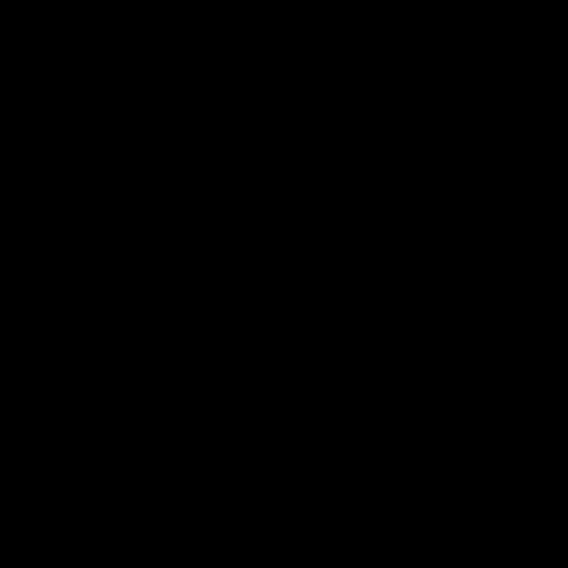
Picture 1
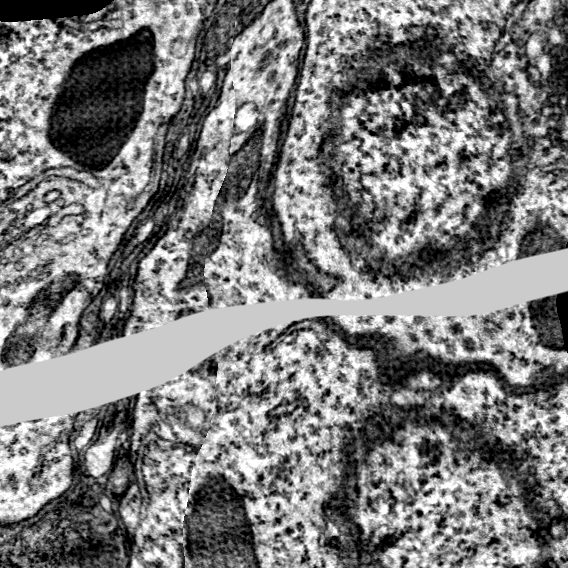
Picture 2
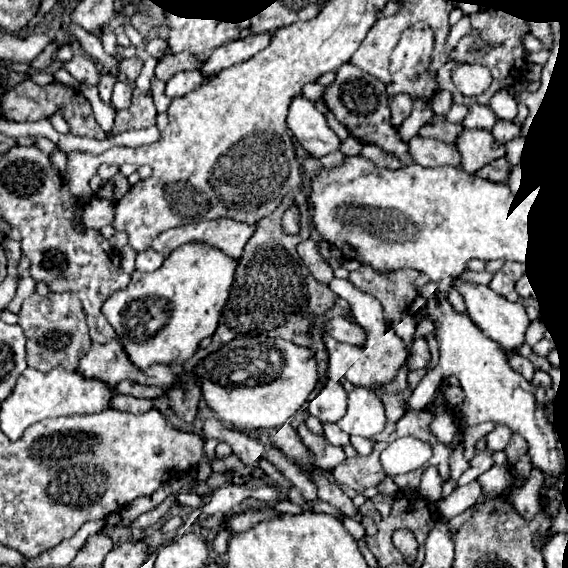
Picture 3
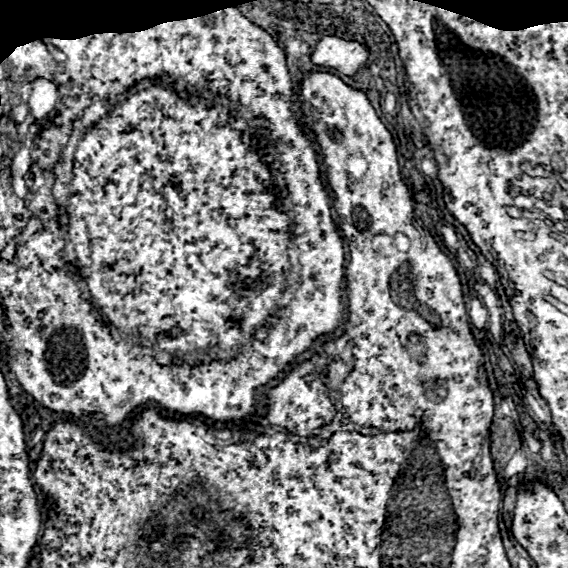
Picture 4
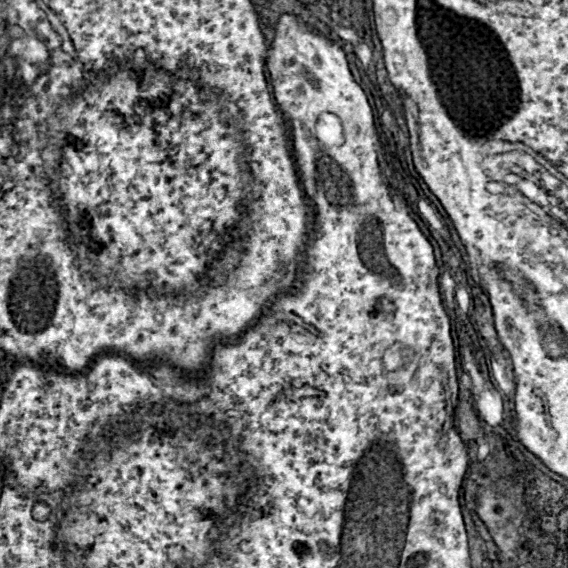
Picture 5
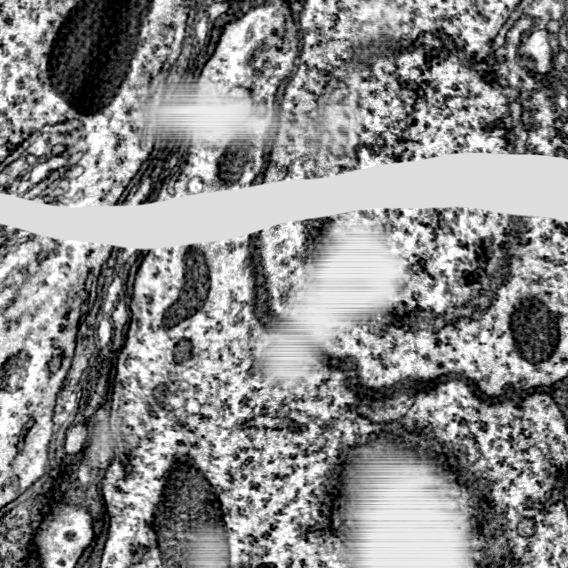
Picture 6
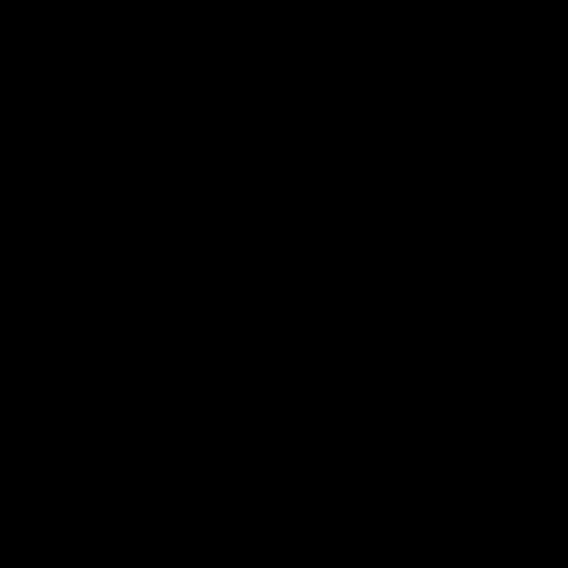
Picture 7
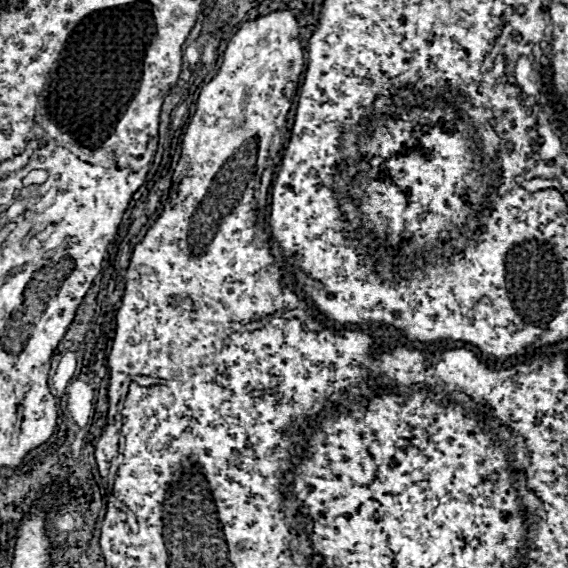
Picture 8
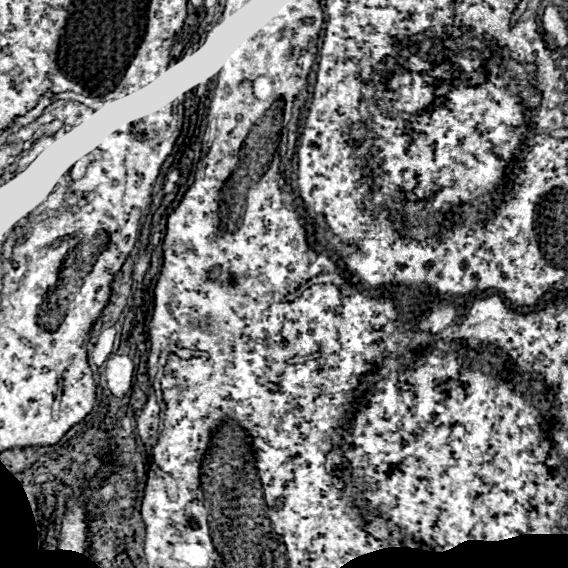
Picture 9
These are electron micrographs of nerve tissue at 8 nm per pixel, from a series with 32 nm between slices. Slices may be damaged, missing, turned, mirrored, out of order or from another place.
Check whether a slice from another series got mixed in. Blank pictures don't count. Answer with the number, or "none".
3

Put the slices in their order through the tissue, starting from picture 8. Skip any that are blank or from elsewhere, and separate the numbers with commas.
8, 9, 2, 5, 6, 4

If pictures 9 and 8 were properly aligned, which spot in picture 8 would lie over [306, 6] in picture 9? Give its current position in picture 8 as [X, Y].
[286, 48]

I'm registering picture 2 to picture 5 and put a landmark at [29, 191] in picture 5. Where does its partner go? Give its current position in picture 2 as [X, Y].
[548, 174]

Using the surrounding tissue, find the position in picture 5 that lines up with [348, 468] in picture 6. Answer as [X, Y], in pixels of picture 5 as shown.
[219, 447]

